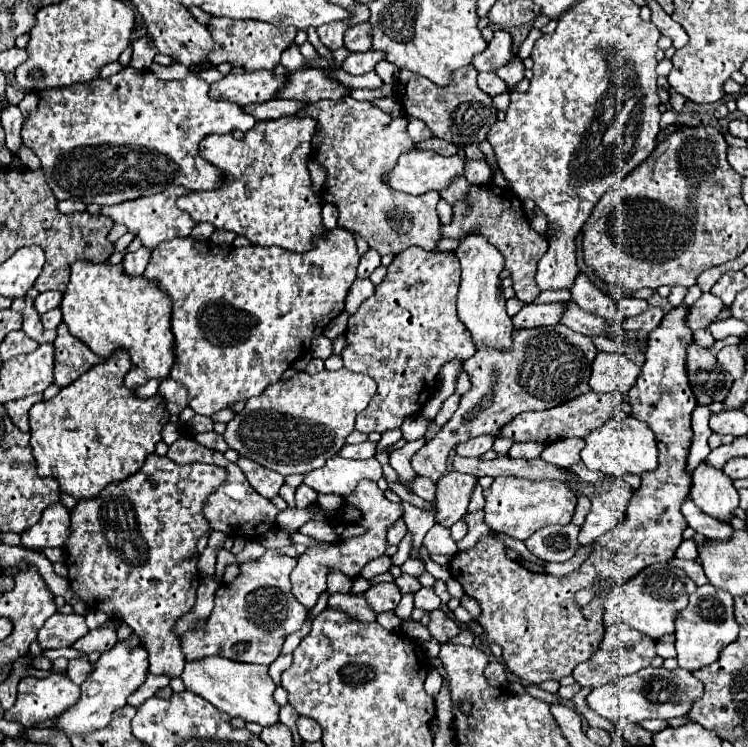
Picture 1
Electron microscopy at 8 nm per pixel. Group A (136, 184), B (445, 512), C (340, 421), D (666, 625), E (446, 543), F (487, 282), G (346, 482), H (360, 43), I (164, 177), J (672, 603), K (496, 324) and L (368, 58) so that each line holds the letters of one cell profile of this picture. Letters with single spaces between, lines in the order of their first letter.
A I
B
C
D J
E
F K
G
H
L

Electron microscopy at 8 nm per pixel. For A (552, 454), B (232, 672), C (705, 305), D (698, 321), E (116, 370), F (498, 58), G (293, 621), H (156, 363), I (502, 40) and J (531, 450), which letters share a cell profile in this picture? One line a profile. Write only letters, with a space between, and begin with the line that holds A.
A
B
C D
E
F I
G
H
J

